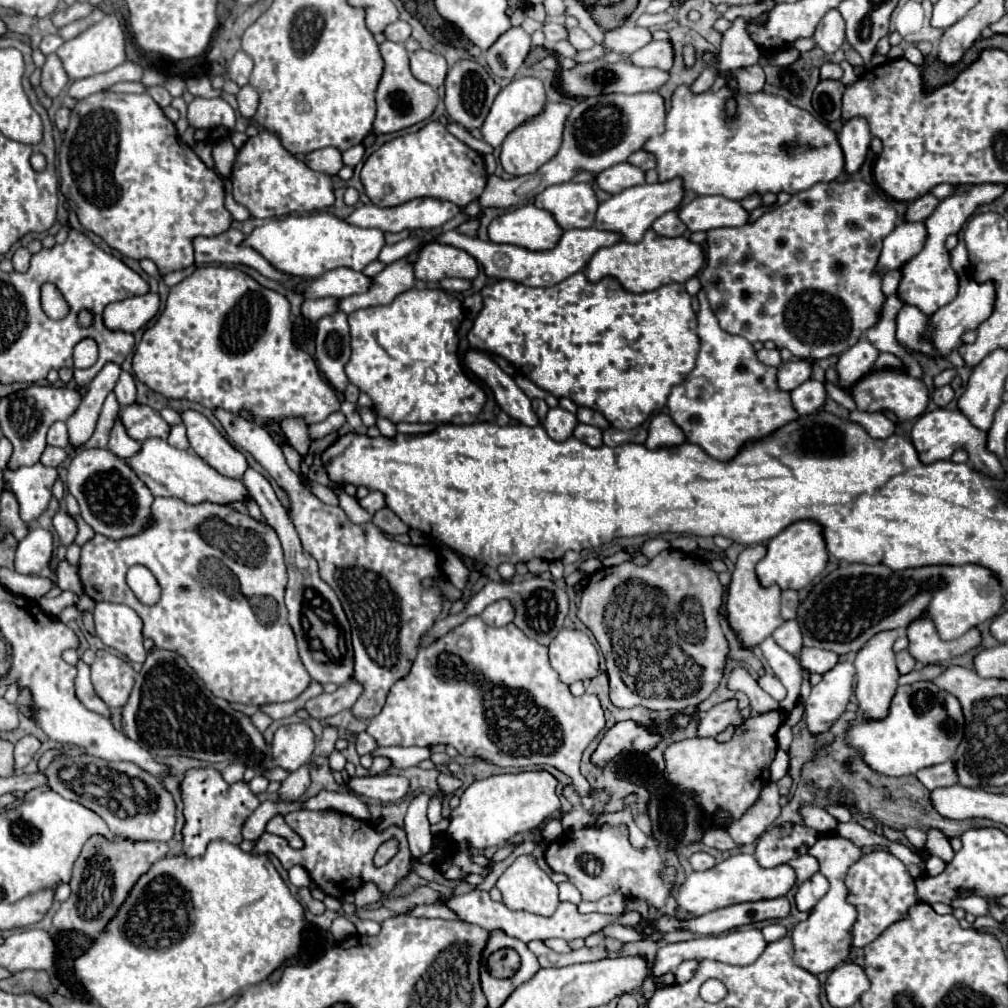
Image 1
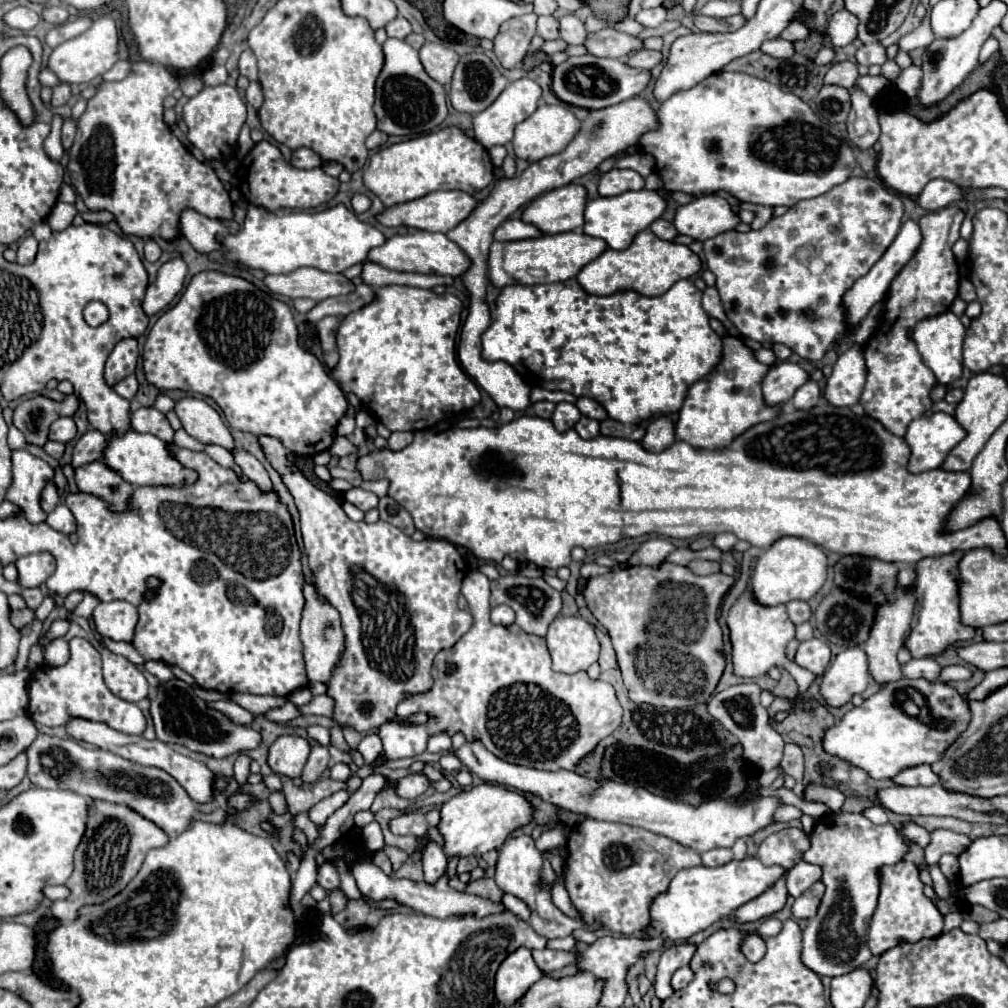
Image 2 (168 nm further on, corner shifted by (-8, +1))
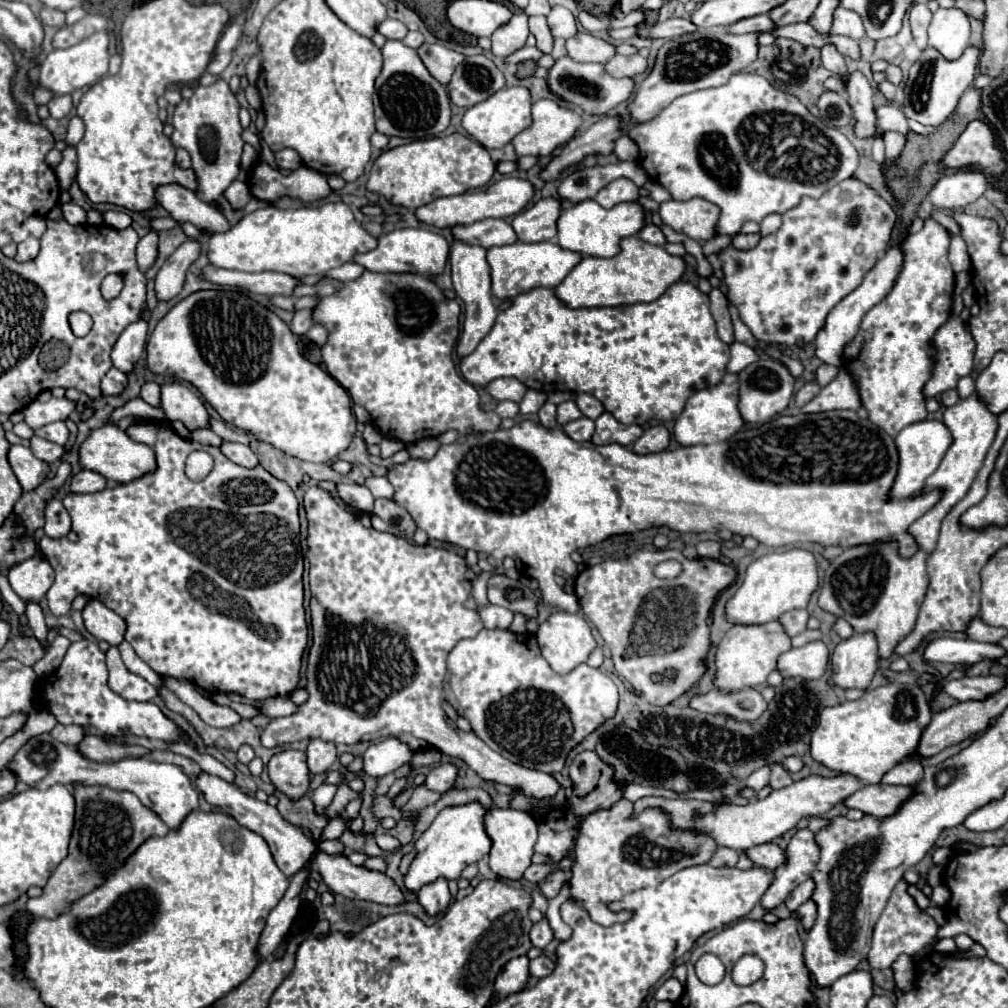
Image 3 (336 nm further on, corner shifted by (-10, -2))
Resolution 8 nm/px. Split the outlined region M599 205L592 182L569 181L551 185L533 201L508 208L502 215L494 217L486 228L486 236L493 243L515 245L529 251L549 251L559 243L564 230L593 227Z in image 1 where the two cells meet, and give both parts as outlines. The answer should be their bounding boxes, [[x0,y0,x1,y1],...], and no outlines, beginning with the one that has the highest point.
[[533,182,600,230],[486,201,564,251]]

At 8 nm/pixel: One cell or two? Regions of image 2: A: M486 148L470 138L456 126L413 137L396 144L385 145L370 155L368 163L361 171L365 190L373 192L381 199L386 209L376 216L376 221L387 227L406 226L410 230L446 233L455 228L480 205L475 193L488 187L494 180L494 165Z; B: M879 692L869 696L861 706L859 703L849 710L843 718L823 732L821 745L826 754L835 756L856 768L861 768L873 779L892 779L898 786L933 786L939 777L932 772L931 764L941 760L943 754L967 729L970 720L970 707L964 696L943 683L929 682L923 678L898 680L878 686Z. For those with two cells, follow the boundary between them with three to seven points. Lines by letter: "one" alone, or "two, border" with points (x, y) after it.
A: two, border (473, 195), (461, 189), (436, 190), (430, 191), (421, 197), (403, 201), (386, 208)
B: two, border (929, 765), (927, 763), (920, 763), (904, 768), (891, 778)

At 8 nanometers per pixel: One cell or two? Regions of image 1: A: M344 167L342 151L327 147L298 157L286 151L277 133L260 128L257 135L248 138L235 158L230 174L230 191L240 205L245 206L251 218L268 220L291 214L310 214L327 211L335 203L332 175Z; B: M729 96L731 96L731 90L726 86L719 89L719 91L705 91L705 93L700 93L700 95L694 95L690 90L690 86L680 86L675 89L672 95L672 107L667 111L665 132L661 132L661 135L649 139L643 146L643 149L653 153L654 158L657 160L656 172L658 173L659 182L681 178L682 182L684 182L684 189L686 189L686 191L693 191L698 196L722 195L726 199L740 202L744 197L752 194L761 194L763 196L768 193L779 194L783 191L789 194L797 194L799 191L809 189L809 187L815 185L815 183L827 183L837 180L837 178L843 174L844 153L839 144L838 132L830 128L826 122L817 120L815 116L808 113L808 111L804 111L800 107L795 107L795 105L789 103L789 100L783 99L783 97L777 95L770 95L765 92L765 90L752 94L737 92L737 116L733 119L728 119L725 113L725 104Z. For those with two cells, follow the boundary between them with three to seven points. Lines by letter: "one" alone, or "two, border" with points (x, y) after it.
A: two, border (303, 157), (302, 159), (311, 168), (320, 172), (326, 172), (330, 176)
B: one

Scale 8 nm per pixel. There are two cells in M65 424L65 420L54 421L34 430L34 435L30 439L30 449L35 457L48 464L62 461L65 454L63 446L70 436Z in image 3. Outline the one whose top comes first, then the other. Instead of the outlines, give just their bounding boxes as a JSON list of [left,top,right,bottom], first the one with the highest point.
[[34,420,70,446],[30,435,64,464]]

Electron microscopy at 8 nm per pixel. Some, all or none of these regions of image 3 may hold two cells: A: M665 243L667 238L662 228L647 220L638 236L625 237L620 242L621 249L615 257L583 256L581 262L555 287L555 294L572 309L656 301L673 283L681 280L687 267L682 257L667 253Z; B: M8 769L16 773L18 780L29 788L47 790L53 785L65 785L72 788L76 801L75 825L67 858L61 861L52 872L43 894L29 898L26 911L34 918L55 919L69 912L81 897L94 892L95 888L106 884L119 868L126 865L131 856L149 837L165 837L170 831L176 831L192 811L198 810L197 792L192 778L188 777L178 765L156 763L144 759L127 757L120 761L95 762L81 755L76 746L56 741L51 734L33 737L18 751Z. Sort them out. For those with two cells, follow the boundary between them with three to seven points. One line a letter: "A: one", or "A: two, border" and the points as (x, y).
A: two, border (638, 235), (643, 240), (663, 247)
B: two, border (72, 788), (77, 783), (107, 786), (115, 791), (131, 792), (170, 829)

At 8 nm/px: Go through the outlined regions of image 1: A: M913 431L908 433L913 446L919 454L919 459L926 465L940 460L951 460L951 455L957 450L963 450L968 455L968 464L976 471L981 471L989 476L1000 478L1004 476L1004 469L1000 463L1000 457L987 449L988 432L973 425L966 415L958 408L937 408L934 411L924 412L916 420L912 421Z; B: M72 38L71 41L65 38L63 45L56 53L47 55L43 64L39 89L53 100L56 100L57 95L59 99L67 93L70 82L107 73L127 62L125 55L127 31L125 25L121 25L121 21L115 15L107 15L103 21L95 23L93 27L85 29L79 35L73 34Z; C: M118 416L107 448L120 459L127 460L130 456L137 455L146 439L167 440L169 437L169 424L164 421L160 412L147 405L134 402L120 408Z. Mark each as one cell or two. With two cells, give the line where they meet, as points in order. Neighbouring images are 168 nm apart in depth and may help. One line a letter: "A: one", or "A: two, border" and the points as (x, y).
A: one
B: two, border (56, 53), (62, 67), (70, 81)
C: two, border (119, 419), (124, 430), (141, 444)

